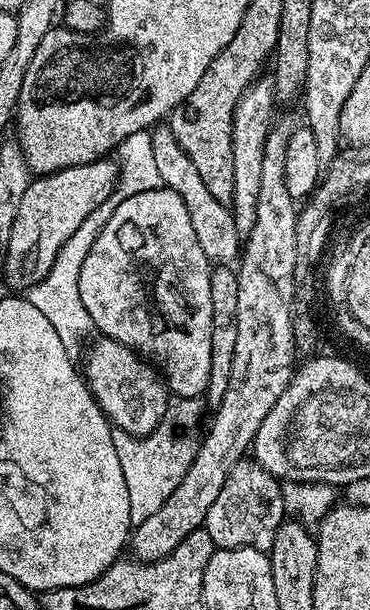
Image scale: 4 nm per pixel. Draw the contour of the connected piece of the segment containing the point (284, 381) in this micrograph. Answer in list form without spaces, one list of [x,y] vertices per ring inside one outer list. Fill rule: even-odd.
[[[279,119],[271,128],[264,142],[264,166],[260,181],[260,199],[256,205],[256,226],[244,238],[244,243],[240,248],[240,259],[236,264],[238,281],[240,282],[240,299],[236,312],[236,355],[232,358],[232,378],[228,378],[228,390],[224,390],[224,398],[213,409],[214,417],[209,417],[208,431],[203,435],[201,444],[198,445],[198,453],[188,466],[188,474],[184,474],[184,479],[180,486],[176,486],[175,492],[164,501],[164,506],[156,510],[156,514],[150,515],[144,522],[140,522],[133,529],[128,541],[128,548],[137,559],[143,562],[159,560],[192,530],[203,527],[208,518],[208,510],[212,510],[212,502],[216,502],[216,497],[220,494],[224,482],[228,479],[228,474],[232,474],[232,466],[236,466],[251,451],[256,430],[260,430],[260,422],[268,418],[268,410],[276,406],[276,398],[284,394],[284,390],[290,385],[290,377],[296,371],[294,364],[294,292],[296,285],[294,282],[294,271],[296,270],[296,218],[298,208],[296,201],[288,194],[288,186],[284,182],[284,158],[288,150],[288,142],[292,138],[296,124],[295,121]]]

